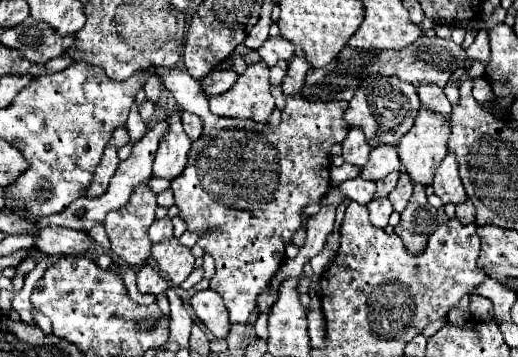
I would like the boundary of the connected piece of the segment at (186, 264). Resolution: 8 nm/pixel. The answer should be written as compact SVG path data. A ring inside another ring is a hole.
M175 237L153 245L151 257L157 263L157 267L171 279L173 285L181 285L193 271L193 263L195 263L191 249L181 245Z

